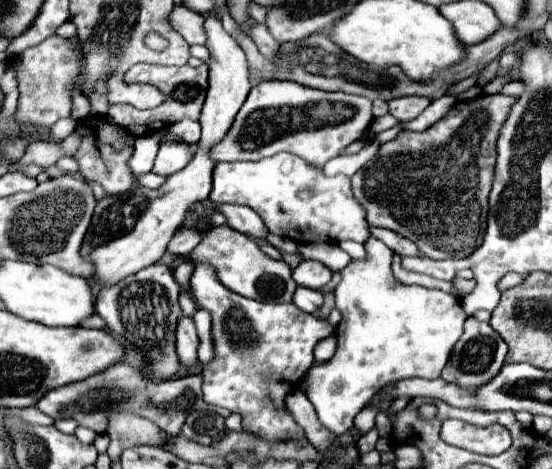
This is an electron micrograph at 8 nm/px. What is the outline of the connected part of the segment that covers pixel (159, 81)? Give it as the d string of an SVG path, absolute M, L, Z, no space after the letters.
M135 64L125 74L123 82L125 84L147 82L147 84L157 86L161 90L161 94L165 94L165 102L159 104L157 108L151 108L151 110L137 110L131 104L111 104L109 106L109 116L113 118L115 124L125 128L125 132L129 132L135 138L149 136L153 132L159 132L159 130L171 126L173 122L177 122L185 116L191 120L199 118L201 106L205 102L205 92L207 92L207 64L201 64L199 68L191 68L191 66L169 68L169 66L155 66L155 64Z

